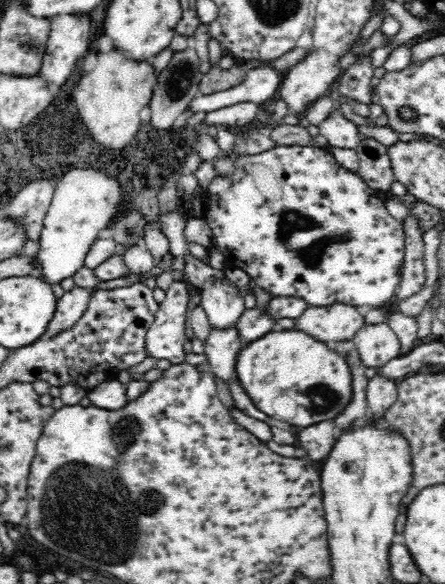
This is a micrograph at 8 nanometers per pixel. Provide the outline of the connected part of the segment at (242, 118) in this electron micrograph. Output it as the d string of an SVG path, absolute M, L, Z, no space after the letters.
M243 102L207 113L207 118L203 122L203 128L211 125L225 125L241 128L261 117L262 112L257 103Z

